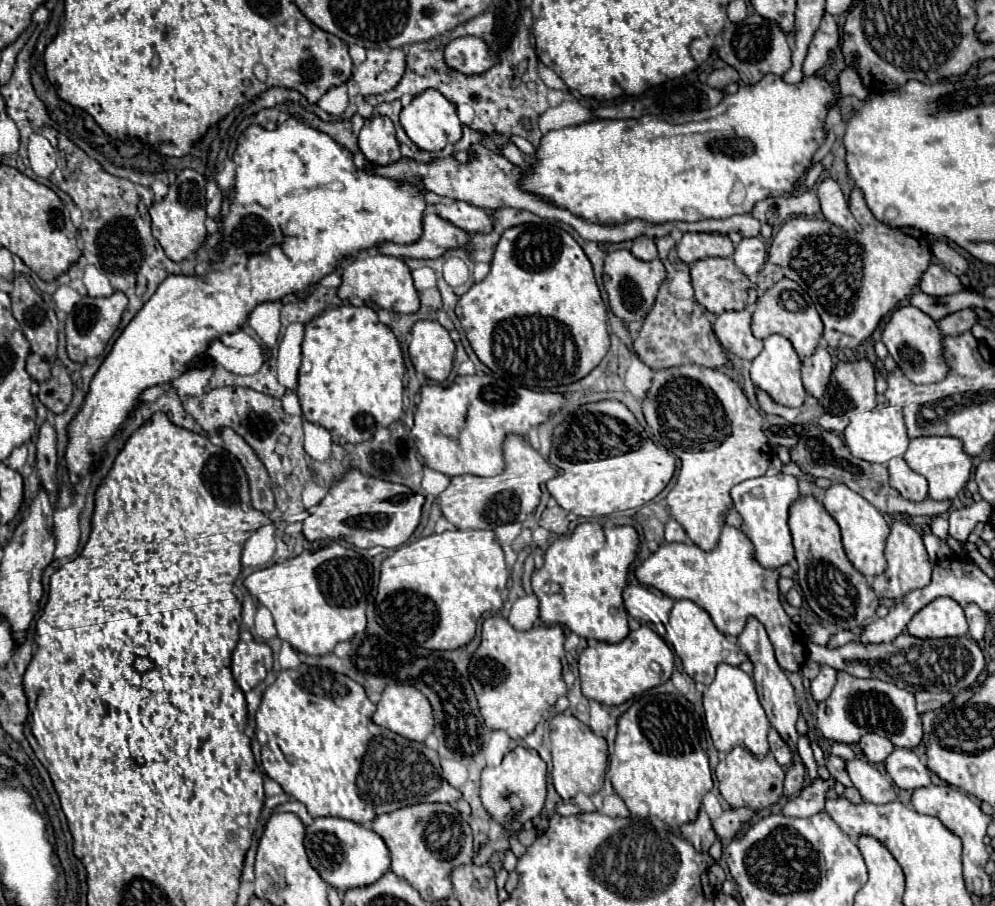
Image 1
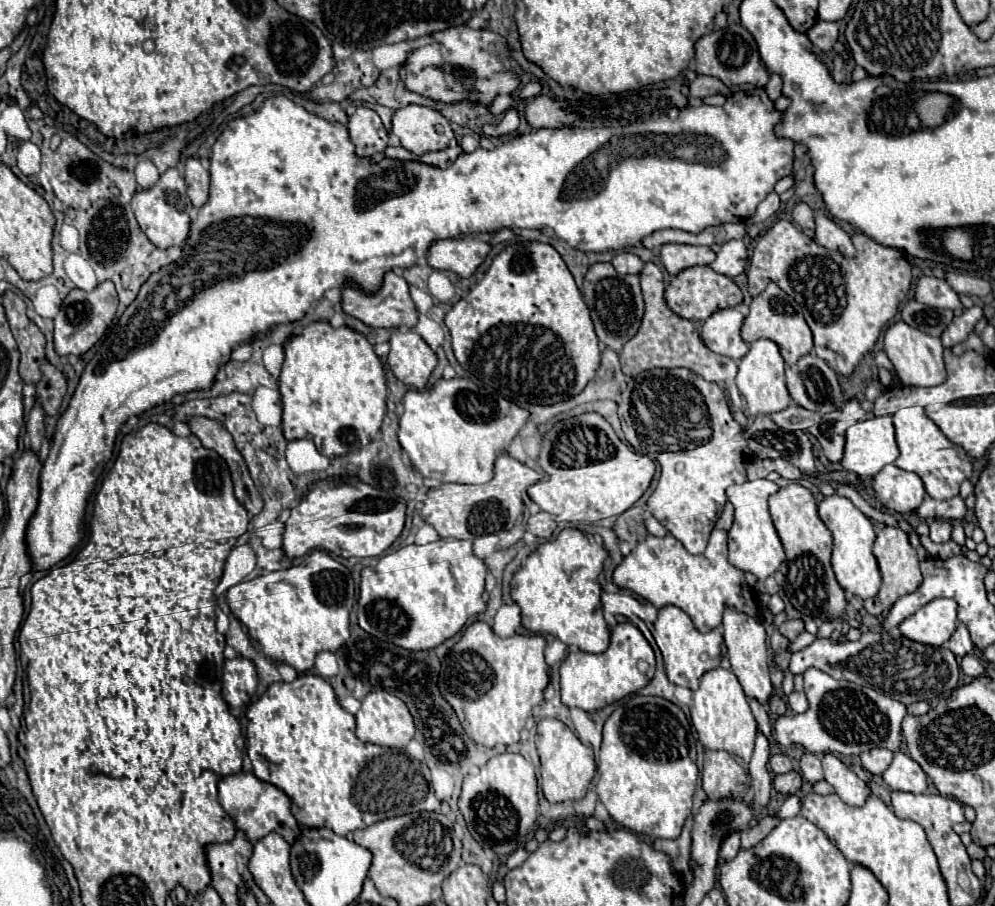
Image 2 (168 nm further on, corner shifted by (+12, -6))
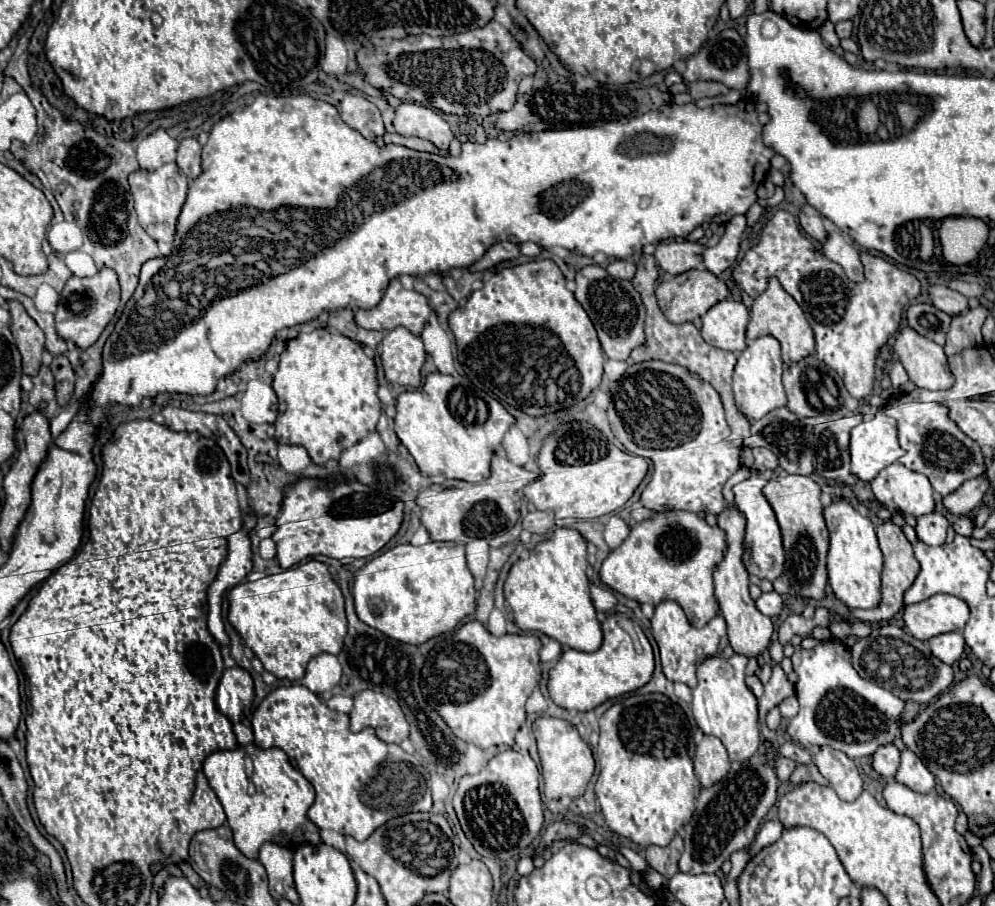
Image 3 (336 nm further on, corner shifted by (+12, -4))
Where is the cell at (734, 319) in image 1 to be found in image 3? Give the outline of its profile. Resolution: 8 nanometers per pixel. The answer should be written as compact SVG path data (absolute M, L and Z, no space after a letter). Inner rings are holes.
M724 299L716 303L704 317L702 317L702 337L706 343L732 351L742 353L746 349L746 325L748 325L748 309L744 303Z

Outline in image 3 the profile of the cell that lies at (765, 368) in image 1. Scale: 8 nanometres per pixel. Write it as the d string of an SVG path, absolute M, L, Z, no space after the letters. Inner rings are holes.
M758 337L748 343L740 353L734 367L734 399L738 409L752 421L762 419L772 409L786 405L786 393L782 387L782 357L780 343L774 337Z

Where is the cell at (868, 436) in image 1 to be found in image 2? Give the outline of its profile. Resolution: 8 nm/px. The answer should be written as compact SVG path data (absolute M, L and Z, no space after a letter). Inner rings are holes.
M872 417L866 421L858 421L856 425L848 427L846 431L846 447L844 447L844 459L842 467L850 473L856 473L858 477L874 477L882 471L884 465L890 465L898 459L900 451L894 439L894 425L892 417Z

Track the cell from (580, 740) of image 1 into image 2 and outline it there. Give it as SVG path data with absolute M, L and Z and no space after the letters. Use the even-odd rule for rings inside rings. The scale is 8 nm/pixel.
M540 719L536 747L540 755L540 773L542 773L542 791L550 803L576 801L586 795L586 789L596 773L594 753L590 747L582 745L580 739L558 719Z

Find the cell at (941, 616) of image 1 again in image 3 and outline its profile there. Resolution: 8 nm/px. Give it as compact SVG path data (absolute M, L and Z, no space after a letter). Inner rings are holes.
M932 595L922 603L904 607L904 623L920 641L928 641L940 633L960 631L966 621L968 605L954 595Z

